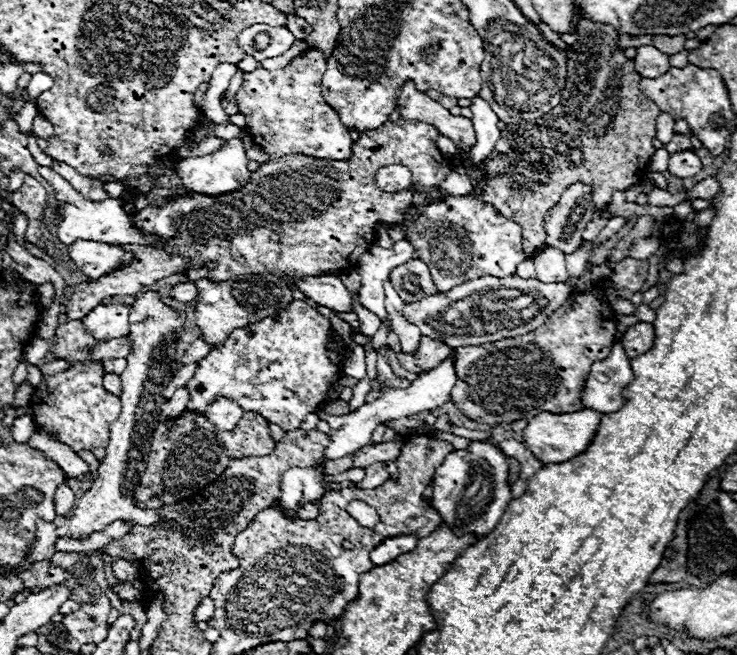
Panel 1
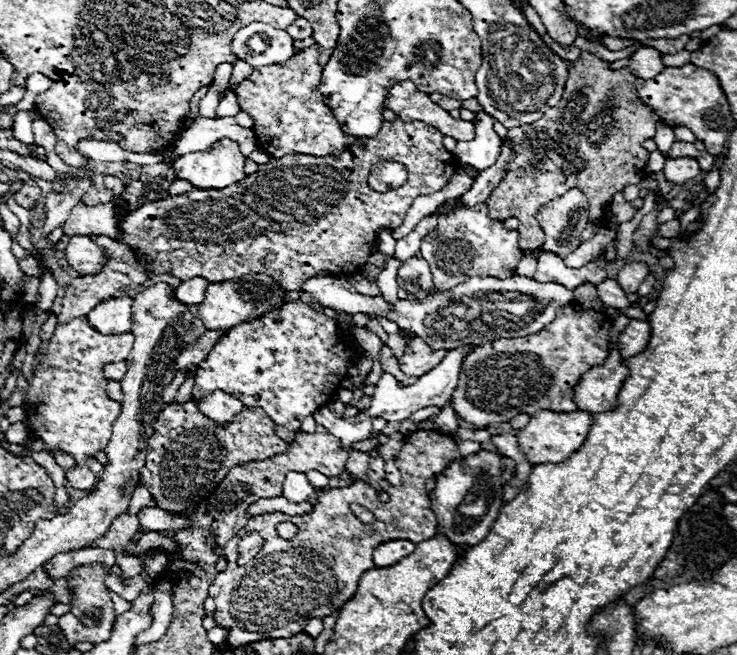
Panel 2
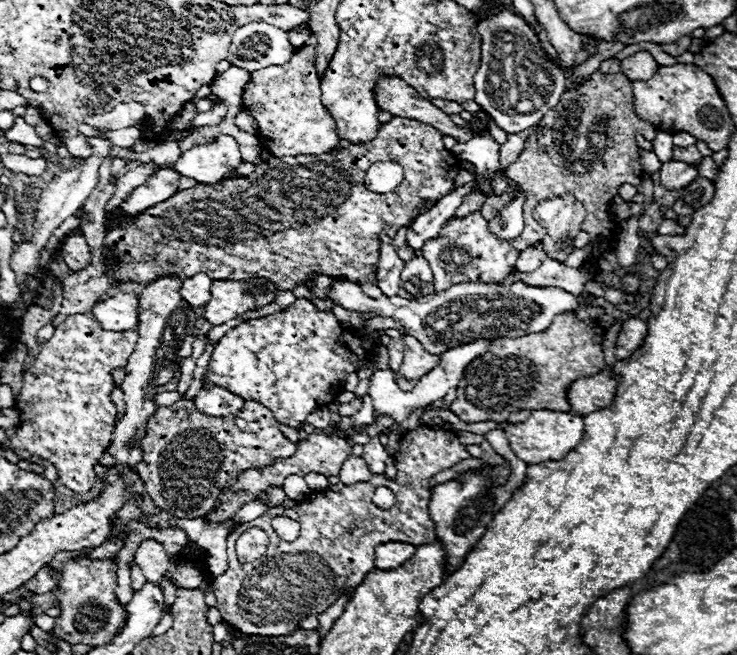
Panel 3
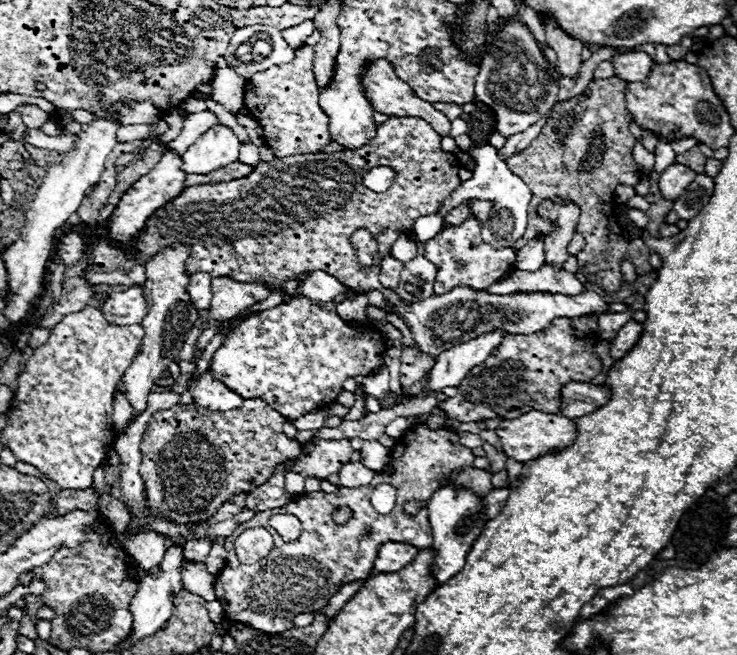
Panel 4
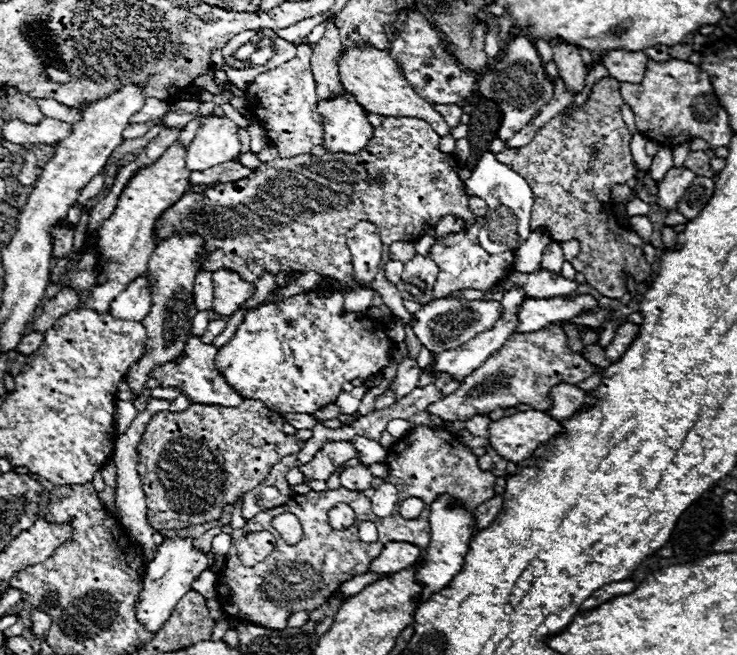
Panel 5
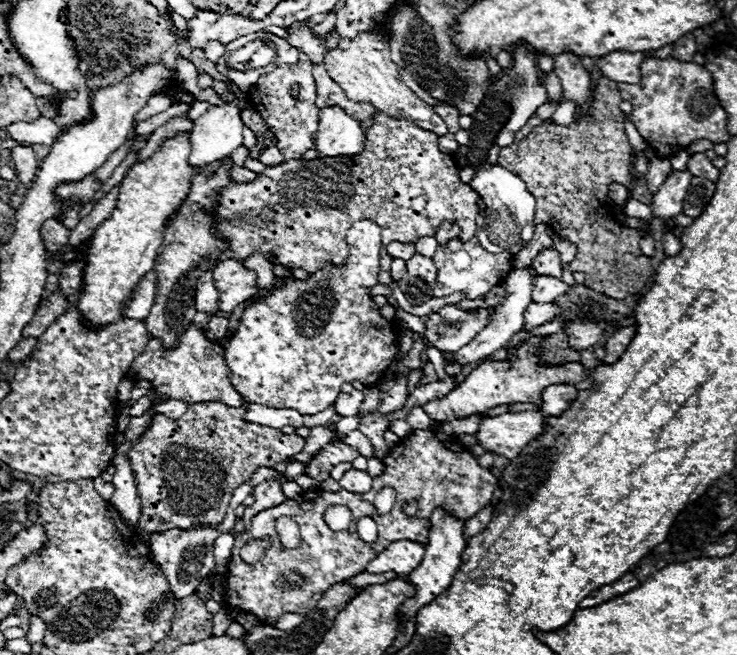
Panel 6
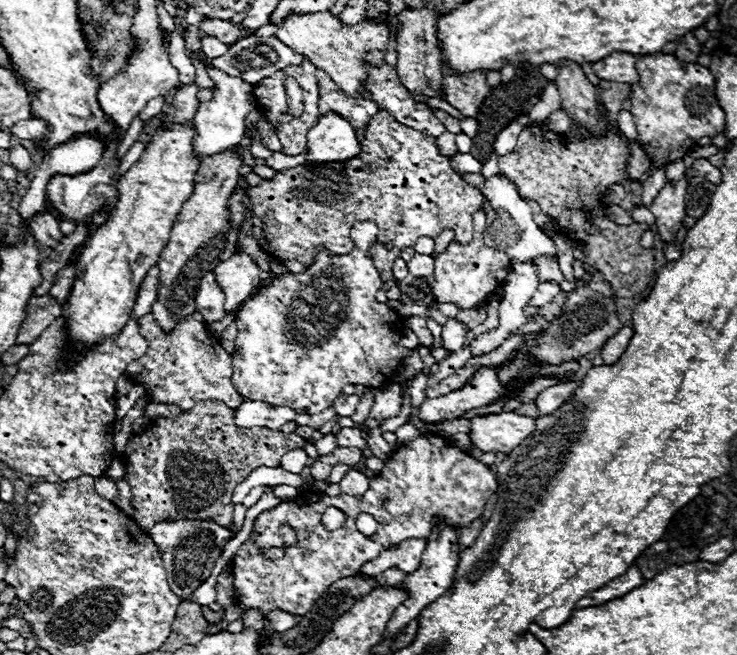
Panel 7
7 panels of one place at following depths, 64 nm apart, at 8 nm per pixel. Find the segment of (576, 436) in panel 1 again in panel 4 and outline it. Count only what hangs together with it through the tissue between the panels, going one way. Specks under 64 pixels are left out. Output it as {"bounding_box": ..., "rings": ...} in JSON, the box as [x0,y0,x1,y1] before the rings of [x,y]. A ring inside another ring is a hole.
{"bounding_box":[496,410,576,462],"rings":[[[532,410],[514,420],[502,420],[500,426],[496,428],[496,434],[500,438],[506,456],[516,458],[518,462],[526,462],[542,456],[548,450],[560,450],[564,446],[570,446],[576,438],[576,426],[570,418],[564,418],[560,414],[546,414],[540,410]]]}

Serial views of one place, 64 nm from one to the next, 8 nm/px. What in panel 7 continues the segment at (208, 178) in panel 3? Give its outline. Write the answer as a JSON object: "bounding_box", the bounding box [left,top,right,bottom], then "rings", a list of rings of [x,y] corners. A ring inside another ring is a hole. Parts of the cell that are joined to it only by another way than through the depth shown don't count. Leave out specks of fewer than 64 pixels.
{"bounding_box":[194,68,256,156],"rings":[[[206,68],[210,80],[214,82],[212,90],[212,100],[200,102],[194,114],[194,128],[196,128],[196,138],[194,138],[194,150],[198,156],[210,156],[216,152],[222,152],[226,148],[232,148],[240,144],[244,130],[246,130],[246,116],[256,108],[256,100],[252,94],[252,84],[244,82],[242,78],[228,76],[226,72],[218,68]]]}

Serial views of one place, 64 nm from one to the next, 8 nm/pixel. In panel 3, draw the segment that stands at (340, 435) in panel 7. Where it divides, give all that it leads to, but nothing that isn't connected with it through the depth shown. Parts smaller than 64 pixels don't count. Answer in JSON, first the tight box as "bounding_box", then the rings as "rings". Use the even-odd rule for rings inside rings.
{"bounding_box":[364,438,388,474],"rings":[[[372,438],[368,444],[364,444],[364,462],[368,464],[372,474],[382,474],[384,472],[384,462],[388,460],[386,448],[378,442],[378,438]]]}

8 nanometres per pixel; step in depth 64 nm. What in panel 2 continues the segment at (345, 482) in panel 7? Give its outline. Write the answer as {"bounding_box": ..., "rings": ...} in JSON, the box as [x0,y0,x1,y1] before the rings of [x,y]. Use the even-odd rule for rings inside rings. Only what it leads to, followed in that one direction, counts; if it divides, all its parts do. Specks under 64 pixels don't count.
{"bounding_box":[346,450,370,478],"rings":[[[350,450],[348,462],[346,462],[346,472],[352,474],[352,476],[364,478],[364,476],[366,476],[366,470],[368,470],[368,458],[370,458],[370,456],[368,456],[366,452]]]}

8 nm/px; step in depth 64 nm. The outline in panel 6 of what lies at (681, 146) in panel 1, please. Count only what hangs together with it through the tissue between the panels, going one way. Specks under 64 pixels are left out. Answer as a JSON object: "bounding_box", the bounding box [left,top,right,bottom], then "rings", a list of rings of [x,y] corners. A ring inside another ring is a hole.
{"bounding_box":[688,154,720,182],"rings":[[[694,154],[690,156],[688,160],[688,172],[692,176],[704,176],[704,178],[710,178],[712,182],[718,182],[720,178],[720,170],[712,166],[710,158],[706,158],[704,154]]]}

